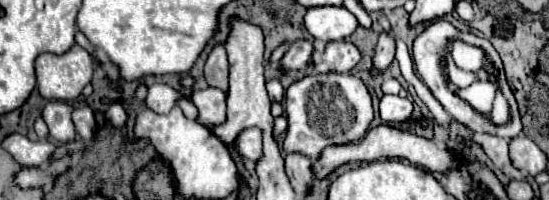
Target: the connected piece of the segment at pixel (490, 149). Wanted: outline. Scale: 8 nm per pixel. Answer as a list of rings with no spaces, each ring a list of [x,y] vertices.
[[[474,133],[472,135],[472,141],[478,143],[484,153],[488,155],[490,159],[490,165],[496,173],[502,173],[510,179],[524,179],[524,175],[512,167],[510,163],[510,157],[508,157],[508,141],[506,139],[500,139],[500,137],[494,137],[494,135],[484,135],[484,133]]]

